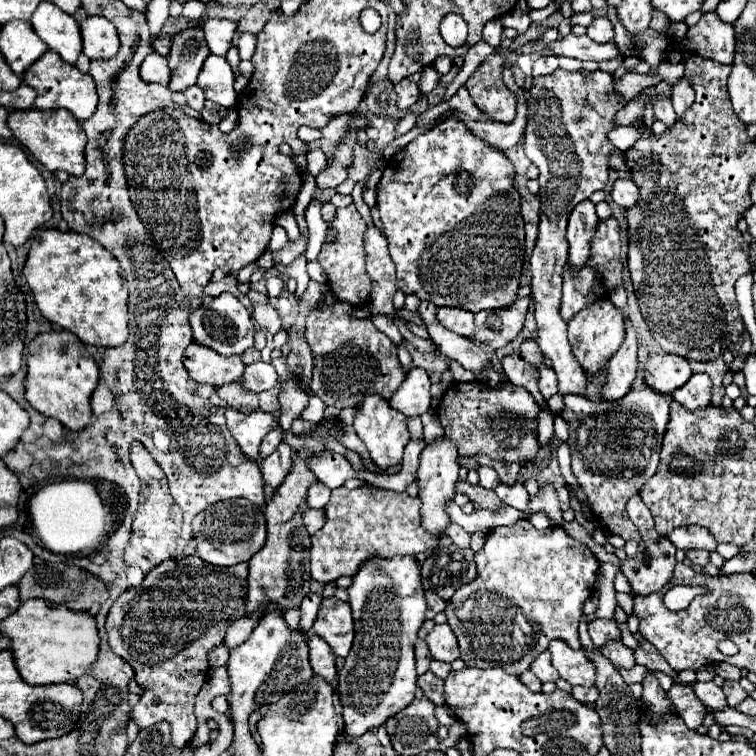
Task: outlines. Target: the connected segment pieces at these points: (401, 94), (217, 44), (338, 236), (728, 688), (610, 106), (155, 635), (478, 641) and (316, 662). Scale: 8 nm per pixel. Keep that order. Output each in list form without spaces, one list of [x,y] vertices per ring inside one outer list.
[[[404,78],[396,86],[398,86],[398,108],[408,110],[410,106],[414,106],[416,100],[418,100],[418,84]]]
[[[210,18],[204,22],[204,34],[206,34],[206,44],[212,54],[216,56],[226,56],[228,48],[232,46],[232,36],[234,36],[234,22],[226,18]]]
[[[350,204],[346,208],[338,208],[332,220],[332,230],[334,230],[334,240],[326,242],[320,250],[318,264],[324,268],[328,276],[328,288],[334,292],[334,296],[354,308],[362,308],[370,296],[374,282],[366,272],[366,250],[364,250],[364,234],[366,234],[366,222],[358,214],[356,206]]]
[[[724,680],[724,686],[722,686],[726,698],[728,698],[728,706],[736,706],[740,704],[748,694],[742,690],[742,686],[736,682],[736,680]]]
[[[558,70],[548,76],[540,76],[532,82],[532,88],[528,90],[528,124],[524,132],[524,152],[526,156],[538,166],[540,176],[540,232],[538,240],[530,258],[532,264],[532,296],[536,300],[536,324],[538,324],[538,344],[544,352],[546,358],[552,360],[552,368],[558,376],[558,392],[562,396],[566,394],[576,394],[576,396],[586,396],[586,374],[580,368],[578,360],[572,356],[568,338],[566,338],[566,322],[560,320],[560,272],[564,268],[564,260],[568,258],[568,240],[566,240],[566,222],[568,222],[568,212],[582,202],[588,200],[596,190],[604,188],[608,182],[608,160],[616,146],[608,140],[608,132],[618,128],[614,122],[616,114],[626,108],[626,100],[616,92],[614,88],[614,78],[608,72],[596,70],[596,72],[566,72]]]
[[[198,556],[188,558],[172,558],[160,566],[156,566],[138,588],[128,588],[118,596],[112,604],[106,630],[108,642],[114,654],[122,656],[126,662],[134,666],[136,680],[148,692],[140,696],[140,702],[132,710],[132,718],[140,728],[148,728],[160,720],[168,720],[172,726],[172,744],[184,746],[192,740],[196,732],[196,716],[194,716],[194,698],[206,682],[208,674],[208,652],[224,642],[226,628],[244,616],[246,606],[246,590],[248,590],[248,566],[238,564],[232,568],[216,568]]]
[[[526,518],[510,524],[496,526],[488,536],[486,544],[474,556],[478,566],[478,578],[468,586],[462,586],[446,608],[446,618],[454,630],[460,646],[460,658],[470,668],[502,668],[508,674],[520,676],[530,668],[534,658],[548,648],[552,638],[566,640],[574,650],[580,648],[578,624],[582,618],[584,600],[594,592],[600,560],[594,552],[570,538],[562,528],[536,530]]]
[[[312,634],[308,638],[310,646],[310,664],[318,676],[324,680],[334,680],[336,678],[336,656],[328,642],[324,642],[320,636]]]

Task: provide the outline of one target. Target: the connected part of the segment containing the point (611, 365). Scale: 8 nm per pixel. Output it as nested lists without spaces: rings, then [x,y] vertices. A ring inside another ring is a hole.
[[[626,318],[626,340],[620,346],[620,350],[612,356],[612,360],[608,362],[608,376],[606,376],[606,384],[602,388],[604,400],[612,402],[622,398],[634,384],[636,378],[636,366],[638,366],[638,334],[630,322],[630,318]]]

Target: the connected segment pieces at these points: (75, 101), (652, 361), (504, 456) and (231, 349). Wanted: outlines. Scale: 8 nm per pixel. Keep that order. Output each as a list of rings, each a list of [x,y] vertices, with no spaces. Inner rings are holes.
[[[48,50],[42,58],[38,58],[26,72],[24,72],[24,82],[28,86],[32,86],[38,96],[34,106],[40,110],[50,110],[50,108],[66,108],[72,112],[72,116],[78,122],[88,120],[98,106],[98,92],[96,92],[96,84],[94,78],[90,74],[82,74],[76,66],[60,60],[60,56],[56,56],[56,52]]]
[[[652,354],[646,364],[644,382],[660,394],[670,394],[672,390],[684,386],[690,376],[692,368],[686,358],[674,354]]]
[[[454,382],[438,404],[438,420],[446,430],[446,436],[458,446],[460,456],[486,454],[496,462],[530,462],[538,450],[538,426],[536,416],[540,406],[534,396],[522,386],[490,388],[484,382]]]
[[[228,292],[212,298],[208,308],[200,306],[198,310],[194,310],[190,316],[190,324],[194,332],[194,342],[214,348],[222,356],[242,354],[254,342],[254,324],[252,324],[250,312],[244,308],[244,304],[234,294],[228,294]]]

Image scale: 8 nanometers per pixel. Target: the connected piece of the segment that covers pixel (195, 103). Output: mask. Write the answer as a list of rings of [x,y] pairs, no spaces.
[[[194,84],[194,86],[190,86],[188,90],[186,90],[186,100],[188,100],[188,106],[192,106],[194,110],[202,110],[202,106],[204,106],[204,92]]]

